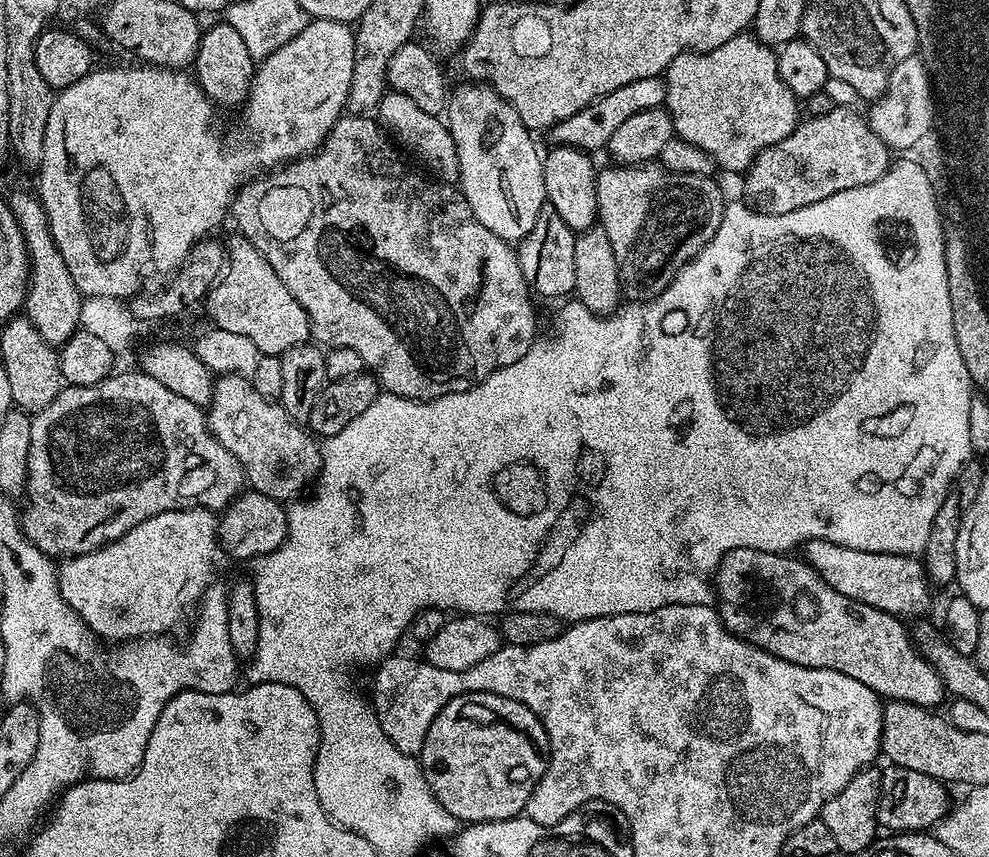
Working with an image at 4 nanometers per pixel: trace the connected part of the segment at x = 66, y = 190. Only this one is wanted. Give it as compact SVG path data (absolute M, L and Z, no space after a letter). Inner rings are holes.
M309 19L304 28L293 40L286 42L278 50L274 50L266 59L259 61L252 78L252 89L248 91L248 99L242 105L244 112L244 125L237 136L223 136L216 129L216 116L214 105L208 99L200 85L191 75L175 68L157 68L155 66L136 66L140 68L100 68L97 67L78 82L63 89L53 99L50 118L46 122L46 138L42 150L42 162L38 169L40 175L40 188L38 195L40 204L48 219L54 242L78 286L78 290L85 296L109 296L112 299L123 301L131 298L141 291L140 280L152 276L155 272L172 272L183 265L195 244L205 239L220 223L224 216L229 215L232 199L236 193L251 178L269 170L279 169L289 162L295 162L301 156L309 155L320 147L324 137L336 121L340 119L348 102L350 78L354 74L354 54L356 53L356 34L349 25L333 20Z

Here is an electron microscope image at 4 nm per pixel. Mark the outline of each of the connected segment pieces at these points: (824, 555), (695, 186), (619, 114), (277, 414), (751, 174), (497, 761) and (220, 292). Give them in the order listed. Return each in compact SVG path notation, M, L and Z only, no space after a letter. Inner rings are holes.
M809 540L803 545L803 559L838 594L862 602L871 608L889 612L891 616L920 616L928 608L932 596L923 563L916 556L899 556L885 552L867 552L838 546L829 540Z
M656 162L611 167L601 167L596 174L598 224L606 230L610 246L614 246L623 295L629 301L652 300L662 294L674 277L707 246L710 238L718 234L726 197L720 193L715 179L694 174L674 174Z
M660 76L638 78L638 82L630 82L630 86L621 86L619 90L614 90L614 94L606 94L602 98L595 100L590 106L578 110L578 114L574 114L570 118L558 122L550 129L550 136L552 136L553 140L551 143L556 146L564 145L566 147L578 148L589 154L595 153L595 148L603 149L607 146L610 142L610 138L614 134L614 130L618 130L618 126L622 126L622 122L626 122L626 118L634 118L634 114L638 114L642 110L661 107L665 98L666 86Z
M226 375L220 376L213 383L212 399L206 410L206 423L212 436L221 442L227 452L240 463L247 487L253 492L261 492L281 502L292 502L301 495L299 492L308 483L311 485L319 477L321 445L297 421L293 420L288 415L288 411L277 401L262 398L262 394L254 390L249 377Z
M837 107L830 110L830 114L801 119L796 129L782 142L763 148L756 155L756 160L748 167L743 177L744 192L748 195L746 200L756 211L764 212L768 216L790 214L814 202L822 202L822 198L830 198L830 194L838 194L842 190L857 188L882 178L882 174L890 167L888 156L889 148L882 142L882 138L878 138L878 134L874 134L874 130L861 113L859 116L852 108Z
M463 692L430 722L418 759L434 798L457 822L470 825L521 815L530 794L534 794L534 786L548 769L548 753L548 735L542 722L522 702L493 692Z
M239 232L226 242L226 275L210 288L204 305L215 327L242 334L258 346L266 356L278 356L309 339L308 315L290 290L282 286L282 278L274 274L274 266L262 258L247 238Z

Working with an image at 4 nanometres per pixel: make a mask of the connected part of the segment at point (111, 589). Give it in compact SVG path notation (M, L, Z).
M178 508L175 512L163 512L157 516L151 516L146 522L136 524L124 536L120 536L117 540L110 544L104 545L96 552L91 552L85 556L69 556L63 561L64 564L58 568L58 583L60 586L60 597L63 598L76 611L76 615L84 621L88 631L97 637L105 638L110 636L110 640L114 642L123 642L133 638L143 638L153 634L168 634L175 624L180 624L184 620L184 615L188 611L191 613L193 609L199 605L204 599L204 590L209 587L212 576L212 555L218 552L218 537L216 535L217 517L209 512L207 508Z

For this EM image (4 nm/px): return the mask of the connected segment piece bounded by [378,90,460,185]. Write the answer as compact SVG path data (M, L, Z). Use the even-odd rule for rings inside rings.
M391 90L385 91L383 98L380 100L379 112L379 123L387 129L391 139L401 149L409 148L433 172L431 175L437 181L451 185L455 185L459 181L460 167L458 166L456 143L452 133L448 130L447 123L439 115L429 112L425 105L406 98L406 94Z

